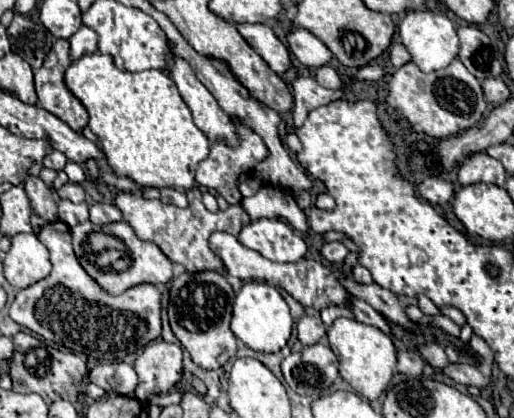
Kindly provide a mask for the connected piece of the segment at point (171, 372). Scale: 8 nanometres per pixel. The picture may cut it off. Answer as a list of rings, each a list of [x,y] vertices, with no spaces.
[[[152,342],[136,358],[134,370],[140,384],[132,398],[146,402],[148,394],[166,394],[182,378],[182,348],[170,342]]]

